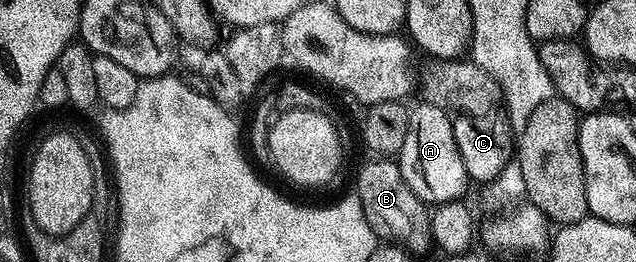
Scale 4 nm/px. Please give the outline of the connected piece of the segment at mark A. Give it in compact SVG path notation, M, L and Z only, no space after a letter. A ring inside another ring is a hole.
M437 103L414 105L409 112L404 147L396 157L408 187L412 187L414 194L430 207L465 198L466 188L471 188L472 182L464 167L464 159L460 159L460 147L456 147L451 114Z

